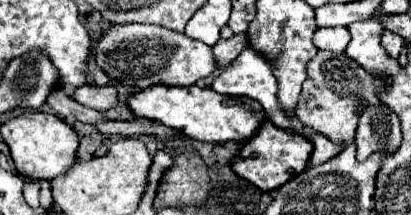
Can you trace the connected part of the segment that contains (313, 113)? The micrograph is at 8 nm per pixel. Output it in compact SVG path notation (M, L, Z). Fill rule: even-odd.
M319 51L307 67L307 79L299 95L295 117L301 121L301 125L329 137L333 143L349 145L355 141L361 109L379 103L377 79L369 75L369 71L365 71L359 63L353 63L353 59L343 53Z

